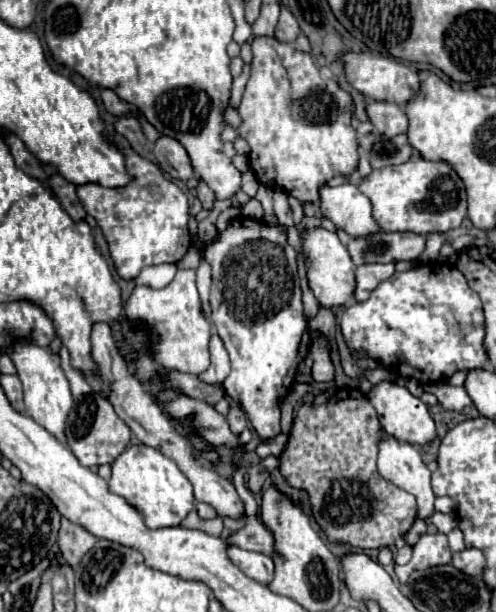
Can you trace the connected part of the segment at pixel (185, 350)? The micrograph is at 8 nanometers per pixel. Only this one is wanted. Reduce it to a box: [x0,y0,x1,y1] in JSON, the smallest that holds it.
[126,270,212,374]

